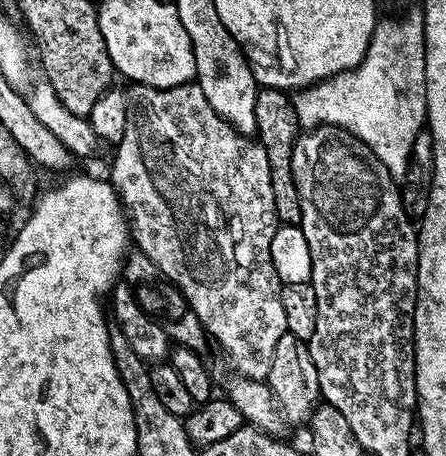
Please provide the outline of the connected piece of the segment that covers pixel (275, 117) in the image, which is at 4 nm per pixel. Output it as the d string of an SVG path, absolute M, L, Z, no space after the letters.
M260 87L255 93L255 132L258 143L263 145L265 154L269 158L273 202L279 200L279 209L275 211L275 215L284 225L298 225L301 218L301 202L293 178L291 155L293 146L301 135L301 129L294 99L290 95L286 96L279 88Z

